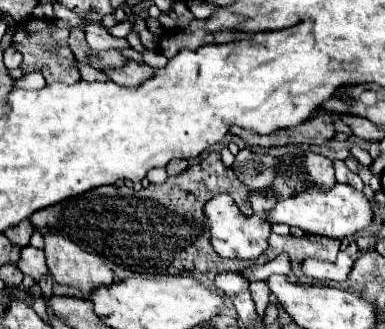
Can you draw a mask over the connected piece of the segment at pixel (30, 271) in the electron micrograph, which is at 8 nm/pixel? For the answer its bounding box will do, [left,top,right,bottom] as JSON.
[18,246,50,282]

